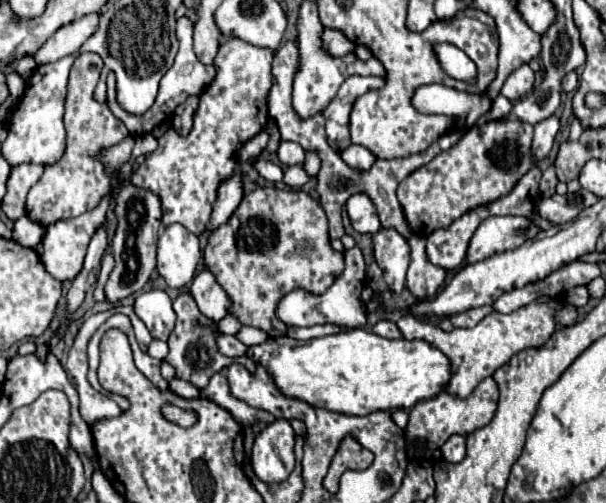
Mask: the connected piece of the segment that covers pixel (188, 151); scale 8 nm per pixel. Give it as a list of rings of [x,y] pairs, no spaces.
[[[232,39],[228,43],[222,43],[218,57],[214,59],[218,73],[216,73],[214,81],[200,95],[200,107],[194,115],[194,129],[190,131],[190,135],[182,137],[172,127],[166,129],[166,133],[158,139],[158,143],[160,143],[158,149],[154,153],[150,153],[146,157],[146,161],[138,167],[138,171],[134,175],[134,185],[142,187],[146,191],[154,191],[154,195],[158,195],[158,199],[162,203],[162,225],[164,227],[168,227],[172,223],[180,223],[194,235],[200,235],[206,229],[206,223],[208,223],[210,211],[212,211],[212,203],[216,199],[216,189],[218,189],[220,181],[224,177],[232,175],[232,171],[236,169],[234,159],[236,159],[242,143],[246,143],[248,139],[258,135],[268,123],[266,97],[268,97],[268,91],[272,85],[272,75],[270,75],[272,57],[274,57],[274,51],[254,47],[242,39]]]

